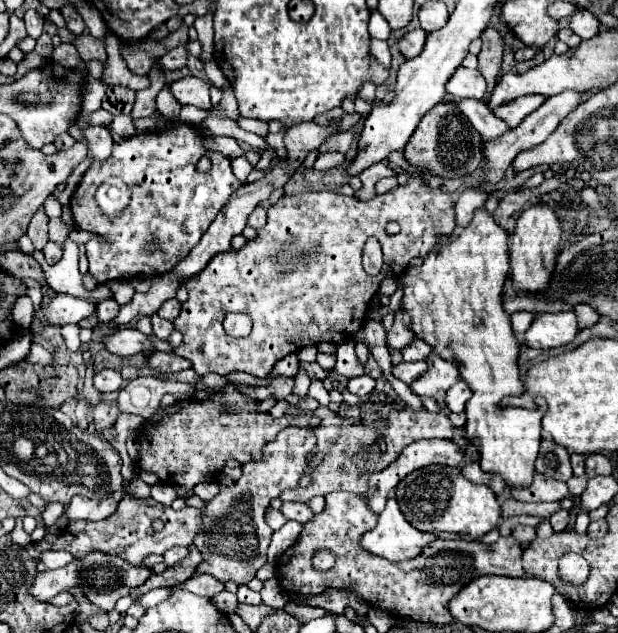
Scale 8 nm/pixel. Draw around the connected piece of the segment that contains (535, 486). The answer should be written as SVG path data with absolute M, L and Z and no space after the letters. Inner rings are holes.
M541 473L535 475L531 487L527 487L527 489L515 489L511 493L519 501L563 501L563 499L577 501L577 497L569 493L567 483L543 477Z

